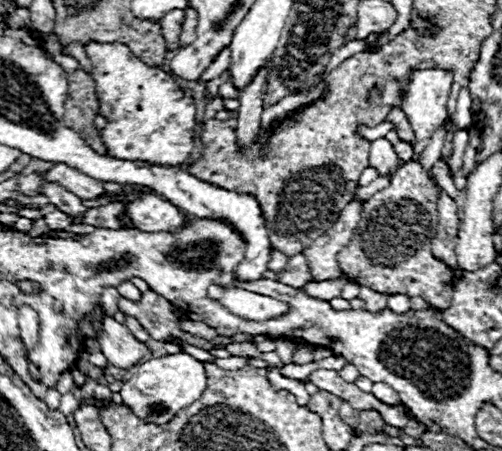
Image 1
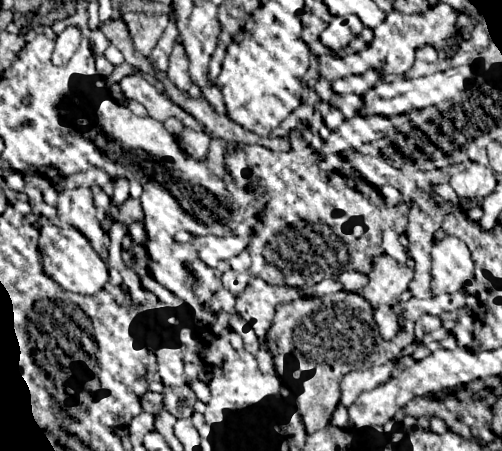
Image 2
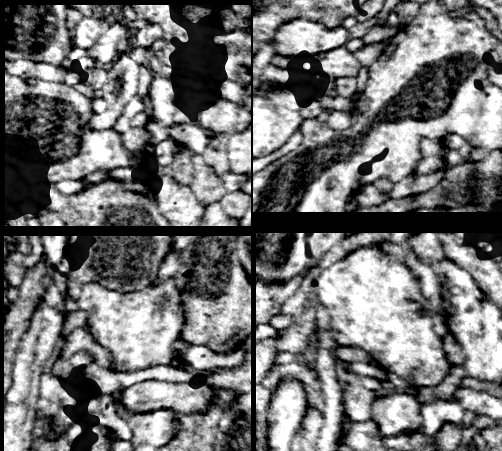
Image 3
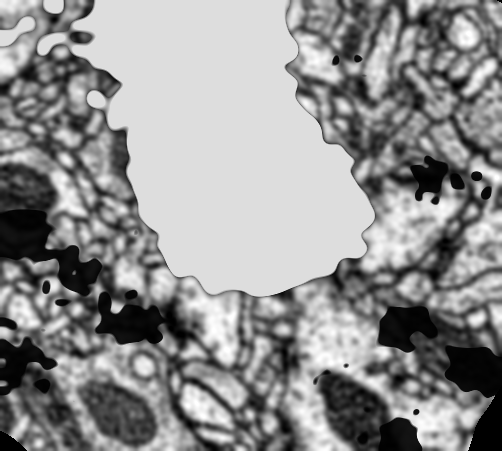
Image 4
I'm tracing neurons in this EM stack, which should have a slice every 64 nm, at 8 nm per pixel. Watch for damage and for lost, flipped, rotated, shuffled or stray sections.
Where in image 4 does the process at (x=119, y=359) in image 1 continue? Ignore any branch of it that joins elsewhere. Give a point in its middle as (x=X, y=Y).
(x=220, y=381)

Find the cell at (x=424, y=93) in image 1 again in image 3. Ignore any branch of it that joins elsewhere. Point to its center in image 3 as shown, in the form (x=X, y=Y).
(x=145, y=396)

